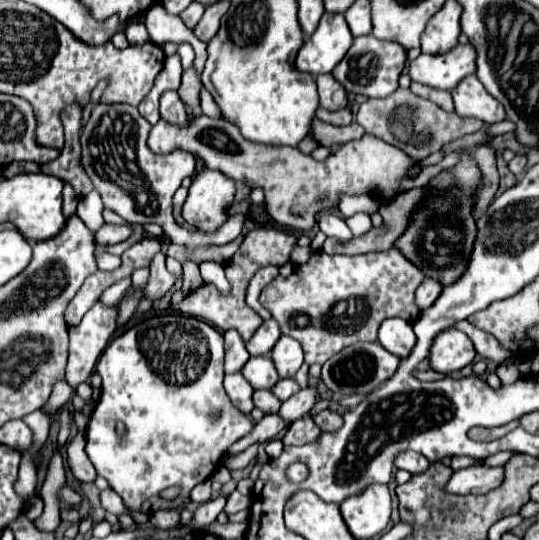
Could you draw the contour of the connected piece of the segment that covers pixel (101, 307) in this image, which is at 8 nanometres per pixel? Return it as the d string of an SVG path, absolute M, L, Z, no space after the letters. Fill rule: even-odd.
M96 300L94 306L84 314L82 322L78 326L72 326L68 330L70 334L70 346L68 346L68 364L66 364L66 380L72 388L76 388L80 382L86 382L90 378L90 374L94 372L96 360L100 358L100 354L104 352L110 336L116 330L116 320L118 320L118 312L120 312L120 302L114 306L106 306L102 300Z

